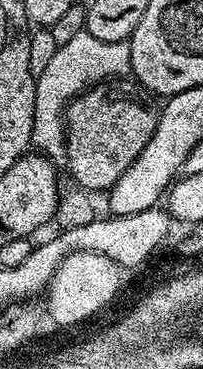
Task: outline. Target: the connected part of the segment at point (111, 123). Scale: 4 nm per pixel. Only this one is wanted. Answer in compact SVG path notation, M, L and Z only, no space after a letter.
M90 86L81 95L73 97L64 115L65 154L63 163L69 167L69 172L73 175L74 182L77 183L74 185L89 194L94 194L93 192L108 193L123 174L123 170L127 170L127 166L131 166L131 162L135 162L135 158L139 158L139 154L143 150L143 146L147 146L151 134L155 134L158 115L156 107L153 109L147 101L140 100L135 93L121 92L116 100L105 89L105 86Z

